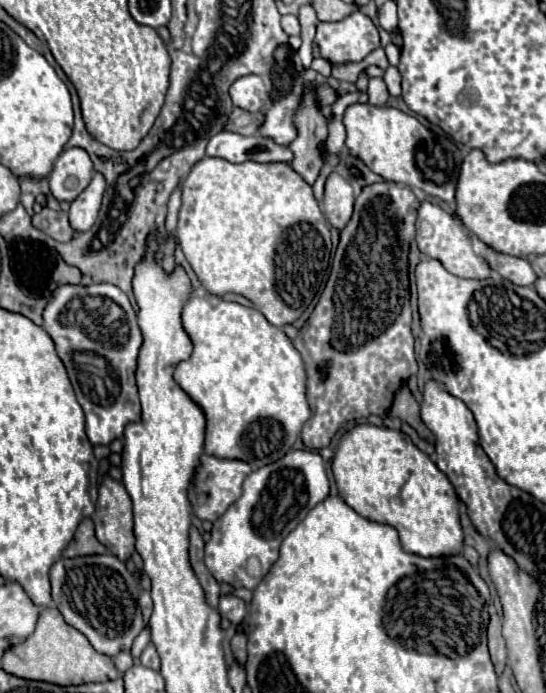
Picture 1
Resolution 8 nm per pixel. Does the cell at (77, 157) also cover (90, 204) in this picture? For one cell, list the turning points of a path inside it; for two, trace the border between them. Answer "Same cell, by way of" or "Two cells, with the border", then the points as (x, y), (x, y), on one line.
Two cells, with the border (70, 203), (72, 202), (72, 200), (75, 200), (86, 189), (86, 186), (88, 186), (88, 184), (90, 183), (92, 176), (95, 174), (95, 171)

